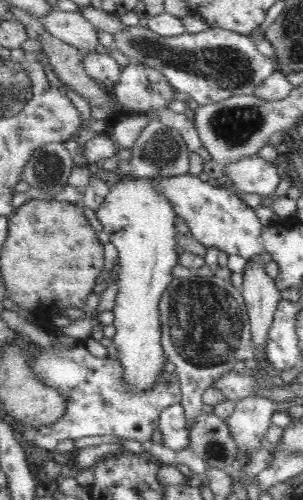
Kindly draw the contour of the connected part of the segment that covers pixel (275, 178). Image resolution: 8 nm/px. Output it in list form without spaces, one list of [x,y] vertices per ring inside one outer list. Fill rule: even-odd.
[[[258,155],[229,165],[220,165],[214,159],[203,164],[202,176],[205,179],[217,179],[223,175],[227,175],[228,180],[232,180],[242,192],[259,194],[262,197],[274,195],[281,180],[276,165]]]

